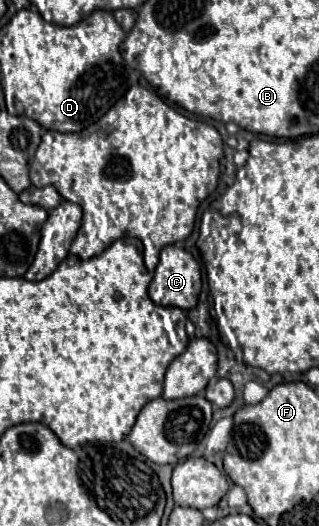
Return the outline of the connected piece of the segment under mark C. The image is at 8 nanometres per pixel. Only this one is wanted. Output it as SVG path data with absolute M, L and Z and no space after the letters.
M167 245L161 251L159 265L149 285L153 303L189 311L197 305L201 287L200 263L189 251L177 245Z

